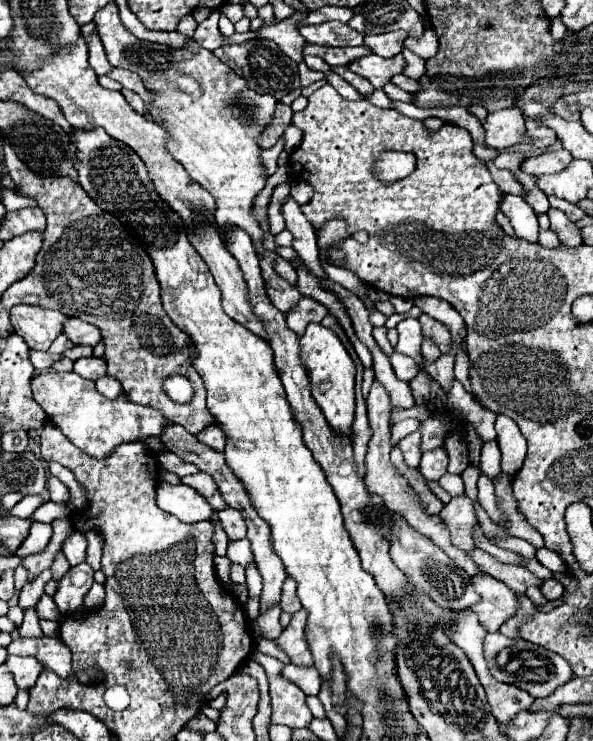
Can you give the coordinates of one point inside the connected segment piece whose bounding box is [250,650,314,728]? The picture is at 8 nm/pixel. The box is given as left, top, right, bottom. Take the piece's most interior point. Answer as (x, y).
(289, 707)

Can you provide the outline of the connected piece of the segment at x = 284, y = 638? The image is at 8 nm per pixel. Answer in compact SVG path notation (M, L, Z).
M300 610L292 616L292 622L288 628L284 628L284 632L274 640L278 648L282 648L290 662L302 668L310 668L312 666L312 654L308 650L306 638L304 638L304 624L306 624L306 612Z

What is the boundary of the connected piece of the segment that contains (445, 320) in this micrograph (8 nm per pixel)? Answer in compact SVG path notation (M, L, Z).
M414 298L414 304L418 308L422 308L424 314L440 320L442 324L446 324L452 332L454 332L454 342L456 344L462 344L462 336L460 336L460 330L464 326L464 320L460 318L460 314L454 312L454 308L446 302L446 300L440 300L440 298Z

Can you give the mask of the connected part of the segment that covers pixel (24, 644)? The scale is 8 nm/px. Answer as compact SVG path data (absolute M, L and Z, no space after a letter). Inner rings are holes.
M54 636L12 640L8 646L8 654L36 656L46 668L56 672L60 678L68 678L72 674L72 664L68 660L68 646Z

